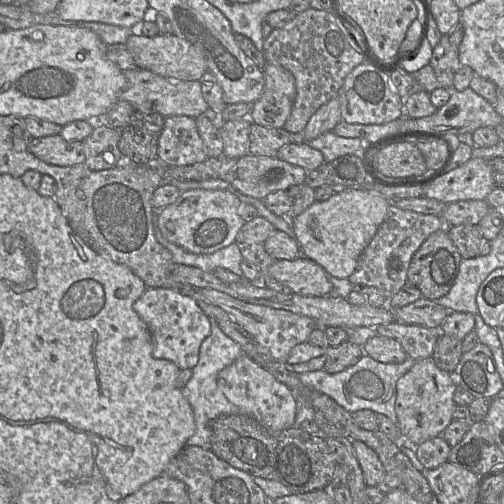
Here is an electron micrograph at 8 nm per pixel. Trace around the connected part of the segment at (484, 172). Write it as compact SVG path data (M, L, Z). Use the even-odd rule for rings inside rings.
M471 158L424 186L424 196L445 204L485 200L495 187L488 160Z

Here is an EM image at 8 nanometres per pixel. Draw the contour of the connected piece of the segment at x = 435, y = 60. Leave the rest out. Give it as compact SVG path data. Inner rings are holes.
M442 35L433 48L429 64L435 72L438 86L452 89L454 76L461 64L458 59L458 48L449 42L448 35Z

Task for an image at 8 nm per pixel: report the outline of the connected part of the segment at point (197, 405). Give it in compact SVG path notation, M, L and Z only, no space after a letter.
M210 320L211 332L202 341L199 349L199 358L192 369L192 377L181 390L189 402L195 417L195 433L187 440L188 446L199 446L210 449L211 422L222 415L241 413L239 408L232 404L221 391L218 385L218 373L243 354L238 343L228 337L214 320Z

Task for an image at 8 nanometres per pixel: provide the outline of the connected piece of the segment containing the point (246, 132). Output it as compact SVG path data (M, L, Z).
M249 119L224 122L220 133L223 139L223 155L225 157L239 159L249 154L251 124Z

